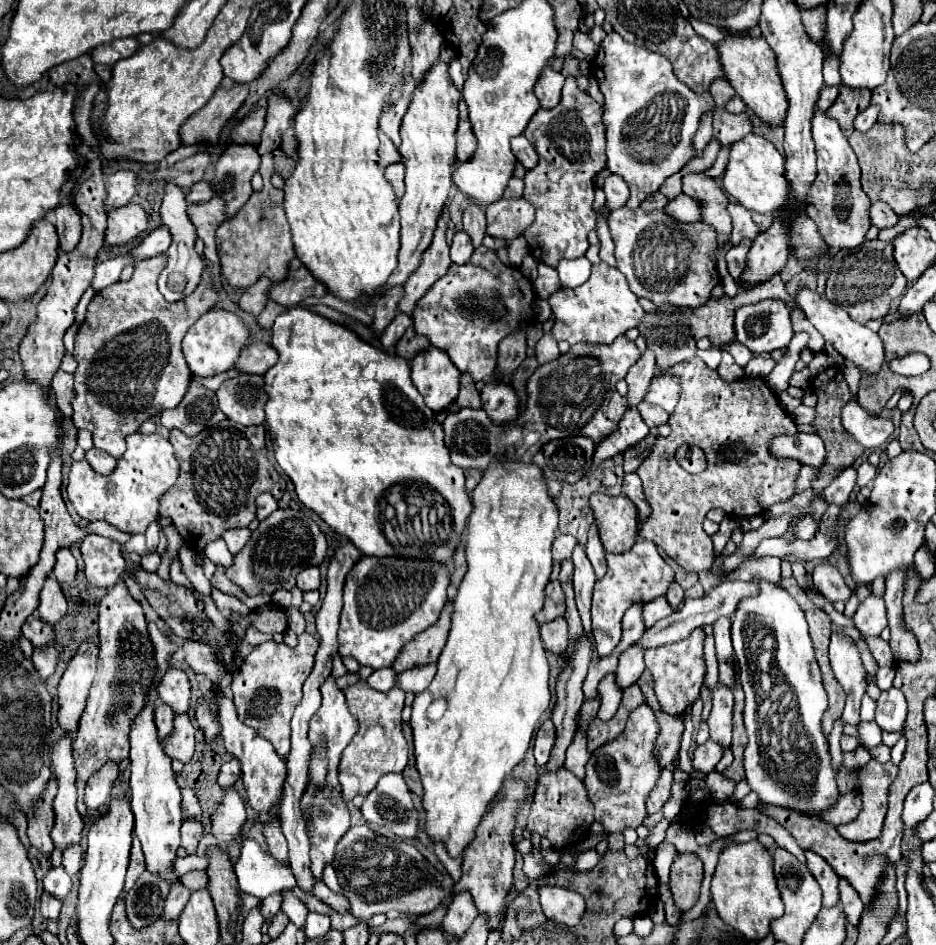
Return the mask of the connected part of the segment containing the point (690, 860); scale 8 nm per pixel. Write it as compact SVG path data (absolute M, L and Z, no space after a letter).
M678 853L670 869L670 889L674 901L686 911L690 909L700 895L704 869L702 861L694 853Z

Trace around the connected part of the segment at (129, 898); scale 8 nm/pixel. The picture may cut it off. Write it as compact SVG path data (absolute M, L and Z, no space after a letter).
M144 871L134 887L124 893L126 917L134 929L144 929L162 915L164 901L170 893L168 889L170 887L166 881L160 881L156 875Z

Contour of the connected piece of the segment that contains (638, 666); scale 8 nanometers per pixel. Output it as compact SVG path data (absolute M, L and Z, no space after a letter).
M632 645L628 651L620 655L620 663L616 669L616 683L620 689L634 685L644 671L644 651Z

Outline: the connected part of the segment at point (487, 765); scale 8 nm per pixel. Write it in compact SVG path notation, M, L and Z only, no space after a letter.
M494 461L486 471L482 481L476 485L476 489L472 491L472 505L474 511L470 513L470 521L468 521L468 537L466 537L466 559L468 559L468 571L458 587L458 595L454 599L454 615L452 615L452 627L450 627L450 635L448 641L442 649L442 655L438 659L438 671L432 679L432 683L428 685L428 689L416 693L416 699L412 703L412 717L410 717L410 727L412 727L412 735L414 735L414 757L416 757L416 769L420 773L422 779L422 787L424 787L424 795L422 795L422 807L426 813L424 819L424 831L432 841L442 841L446 845L446 851L450 857L458 857L462 855L462 851L466 849L466 845L472 841L474 837L474 829L480 821L480 817L486 811L486 805L490 803L490 799L496 795L496 791L502 787L504 779L512 773L512 769L524 761L526 751L530 747L532 741L532 733L536 729L538 719L542 717L542 713L548 709L550 703L550 691L548 691L548 661L546 661L546 653L544 653L544 645L540 639L540 627L534 619L534 615L542 609L544 605L544 585L548 583L550 571L552 571L552 541L556 539L556 531L558 531L558 509L552 503L546 483L544 483L544 475L536 465L528 465L528 463L498 463Z

